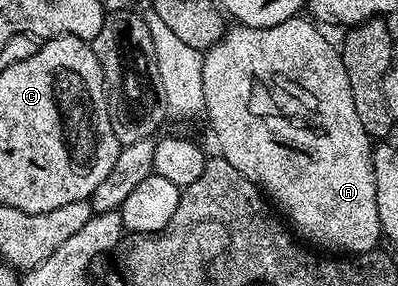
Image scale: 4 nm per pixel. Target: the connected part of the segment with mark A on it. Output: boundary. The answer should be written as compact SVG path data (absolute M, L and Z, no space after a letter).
M307 16L290 18L281 24L273 24L273 28L253 28L242 24L235 24L232 27L232 30L230 27L221 36L221 40L217 40L217 44L213 44L213 48L206 50L203 55L204 111L207 122L211 125L212 132L215 133L215 142L219 145L218 153L225 160L229 160L229 164L233 164L233 168L237 168L241 176L245 176L252 184L264 191L266 197L285 215L286 221L300 235L304 234L302 237L308 243L316 242L319 246L328 246L331 249L328 251L342 252L347 256L372 253L378 247L375 245L381 242L379 217L377 216L377 180L371 159L373 139L365 132L365 128L361 128L357 107L353 105L353 88L349 88L349 76L345 76L343 55L337 49L336 43L334 46L322 34L324 31Z

